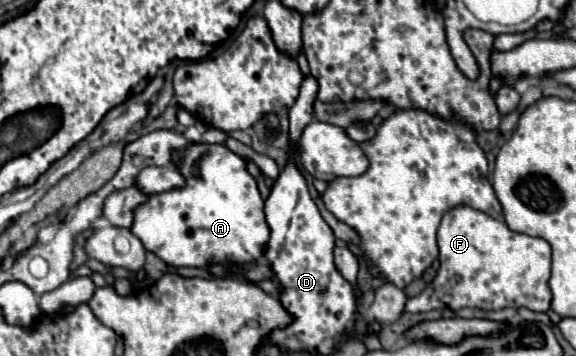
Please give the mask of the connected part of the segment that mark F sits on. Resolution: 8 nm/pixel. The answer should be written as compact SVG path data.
M455 207L443 217L437 243L441 261L437 277L419 297L406 302L405 313L422 313L443 307L453 311L463 307L483 311L499 311L505 307L527 307L539 313L549 311L551 291L547 281L551 271L551 247L545 239L515 233L503 221L497 221L483 211Z

